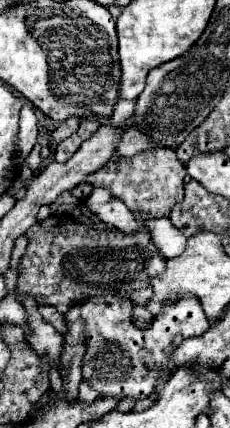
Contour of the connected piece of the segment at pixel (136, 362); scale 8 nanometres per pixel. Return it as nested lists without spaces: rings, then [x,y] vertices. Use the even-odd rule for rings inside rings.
[[[116,295],[90,297],[82,303],[82,319],[86,323],[86,353],[82,363],[82,377],[88,385],[98,391],[98,397],[134,399],[140,401],[148,397],[160,371],[170,365],[172,351],[188,337],[196,337],[210,329],[210,323],[200,307],[200,301],[190,295],[180,295],[180,299],[166,307],[158,317],[154,317],[148,329],[138,329],[132,325],[132,301]]]

